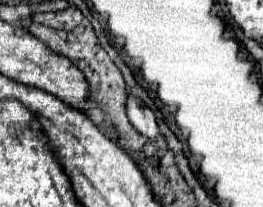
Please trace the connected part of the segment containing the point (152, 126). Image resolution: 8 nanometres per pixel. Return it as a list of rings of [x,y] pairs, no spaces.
[[[129,94],[129,100],[127,100],[127,116],[129,116],[129,122],[133,124],[133,128],[149,138],[149,140],[155,140],[159,136],[159,126],[155,122],[155,114],[133,94]]]

